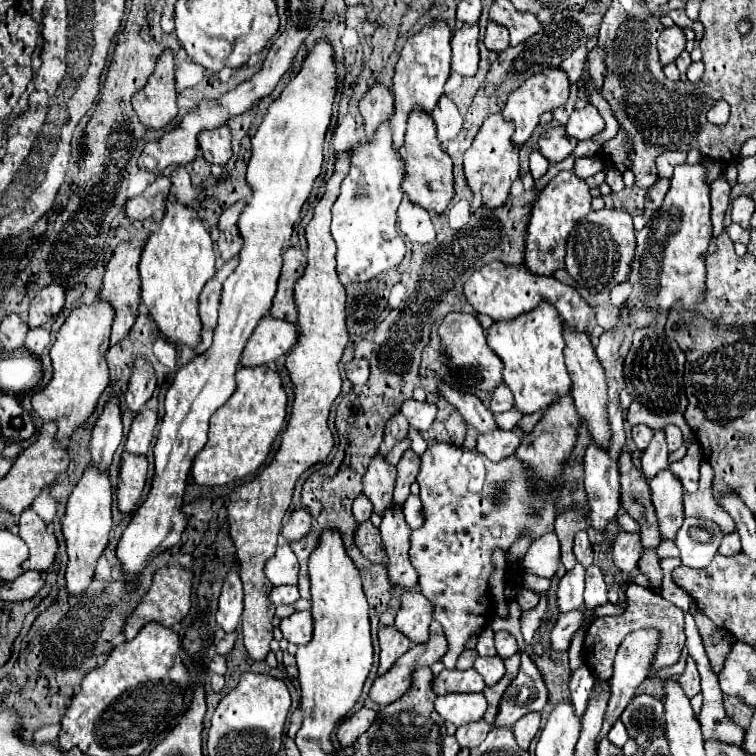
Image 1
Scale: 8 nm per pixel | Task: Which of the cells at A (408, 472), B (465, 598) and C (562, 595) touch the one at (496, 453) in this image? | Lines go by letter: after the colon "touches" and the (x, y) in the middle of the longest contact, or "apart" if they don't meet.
A: apart
B: touches (490, 459)
C: apart

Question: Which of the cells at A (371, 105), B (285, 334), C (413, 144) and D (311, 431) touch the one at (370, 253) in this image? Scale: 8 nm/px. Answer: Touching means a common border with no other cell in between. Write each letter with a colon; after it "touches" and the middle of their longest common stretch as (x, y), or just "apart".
A: touches (377, 127)
B: apart
C: touches (404, 170)
D: touches (330, 219)

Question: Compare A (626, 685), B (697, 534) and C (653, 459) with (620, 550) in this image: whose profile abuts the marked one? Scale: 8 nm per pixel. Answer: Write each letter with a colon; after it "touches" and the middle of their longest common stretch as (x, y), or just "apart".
A: apart
B: apart
C: apart

